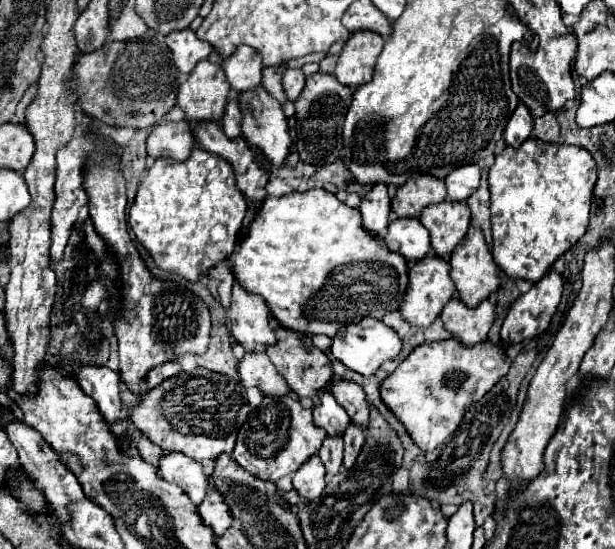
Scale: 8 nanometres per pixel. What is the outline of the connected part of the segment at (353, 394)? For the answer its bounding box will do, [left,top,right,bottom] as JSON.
[330,379,370,425]

